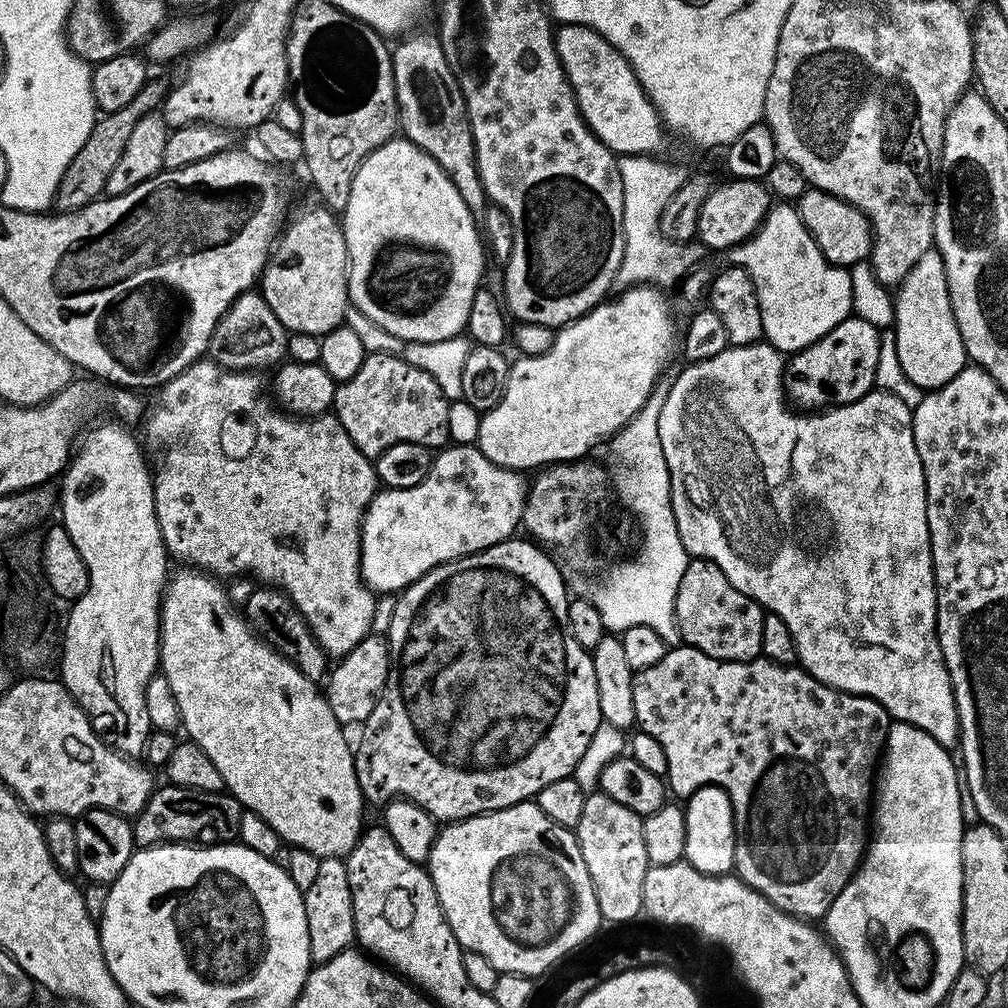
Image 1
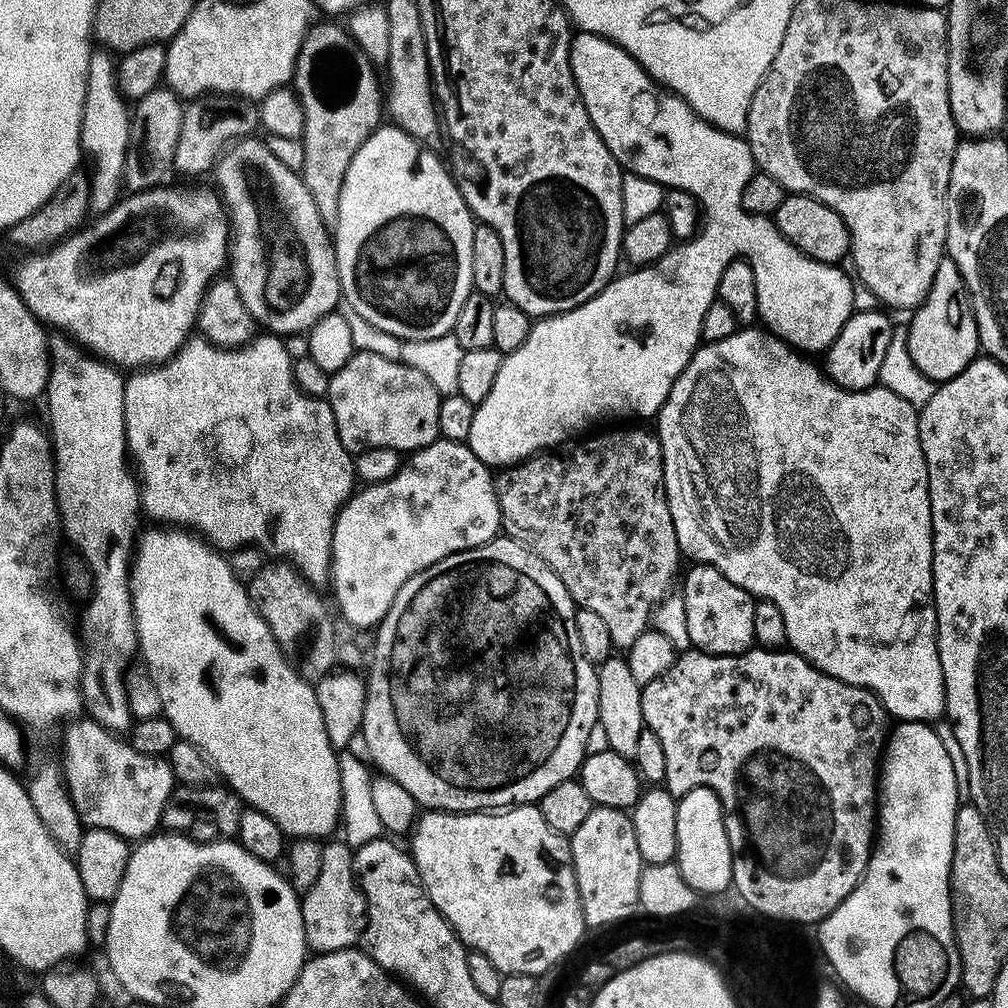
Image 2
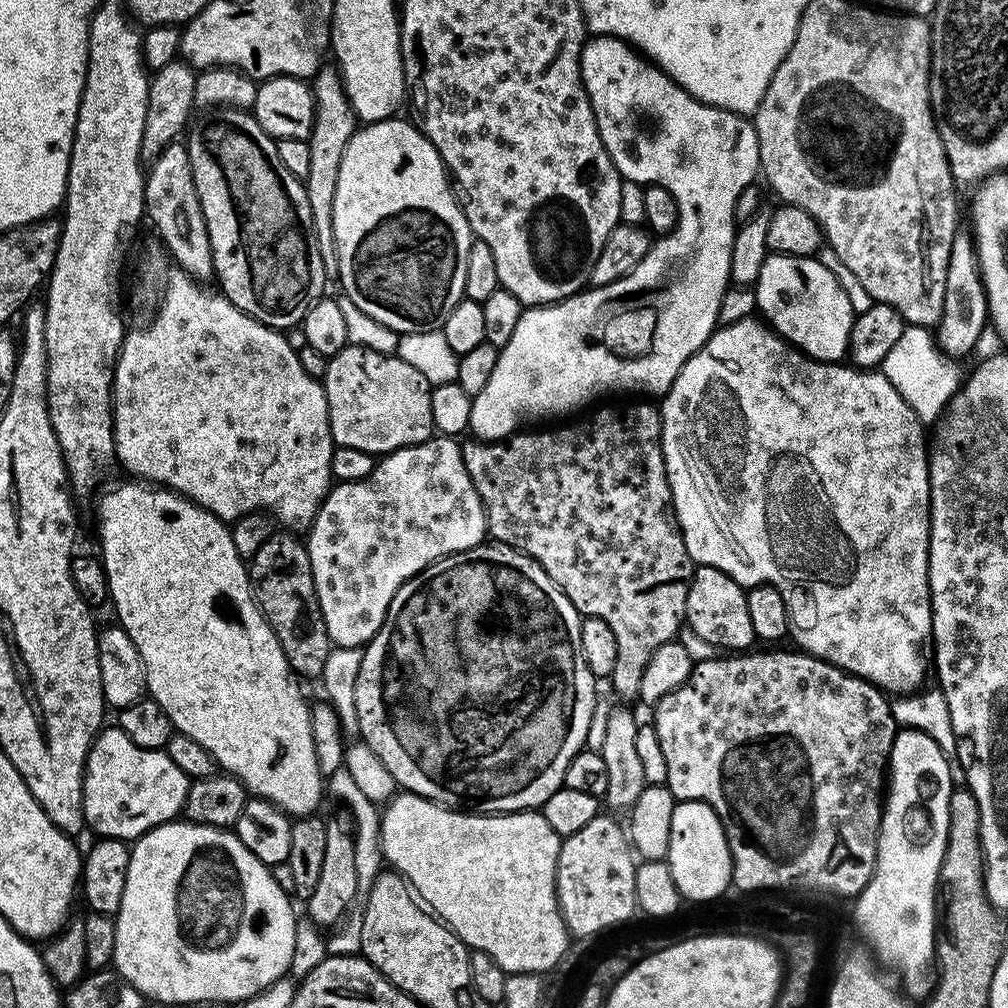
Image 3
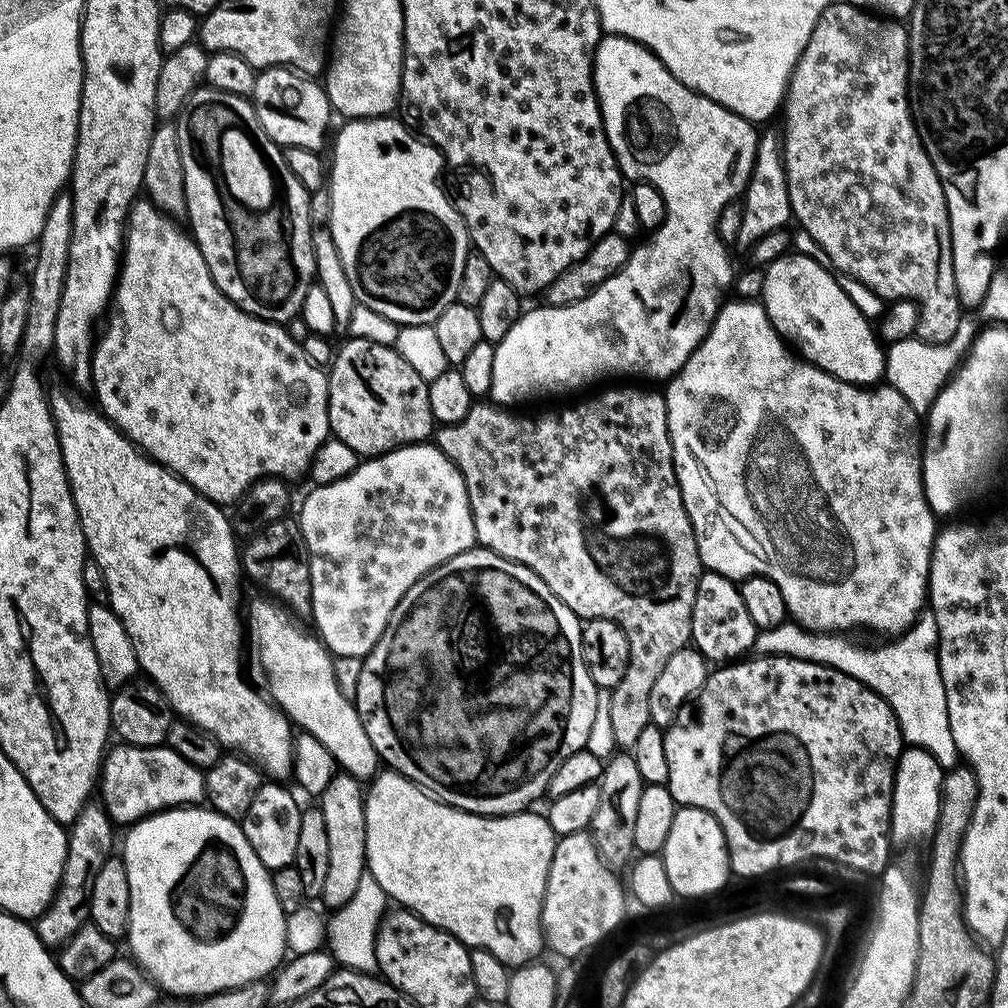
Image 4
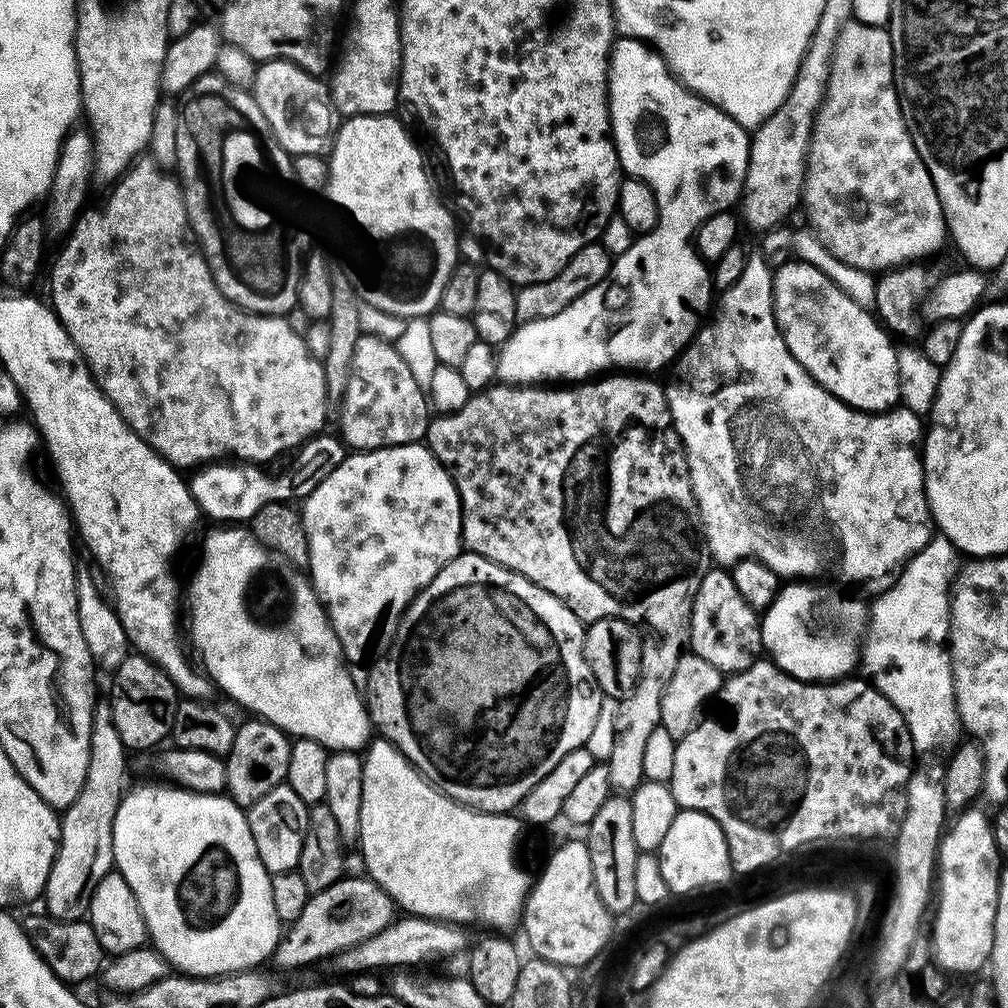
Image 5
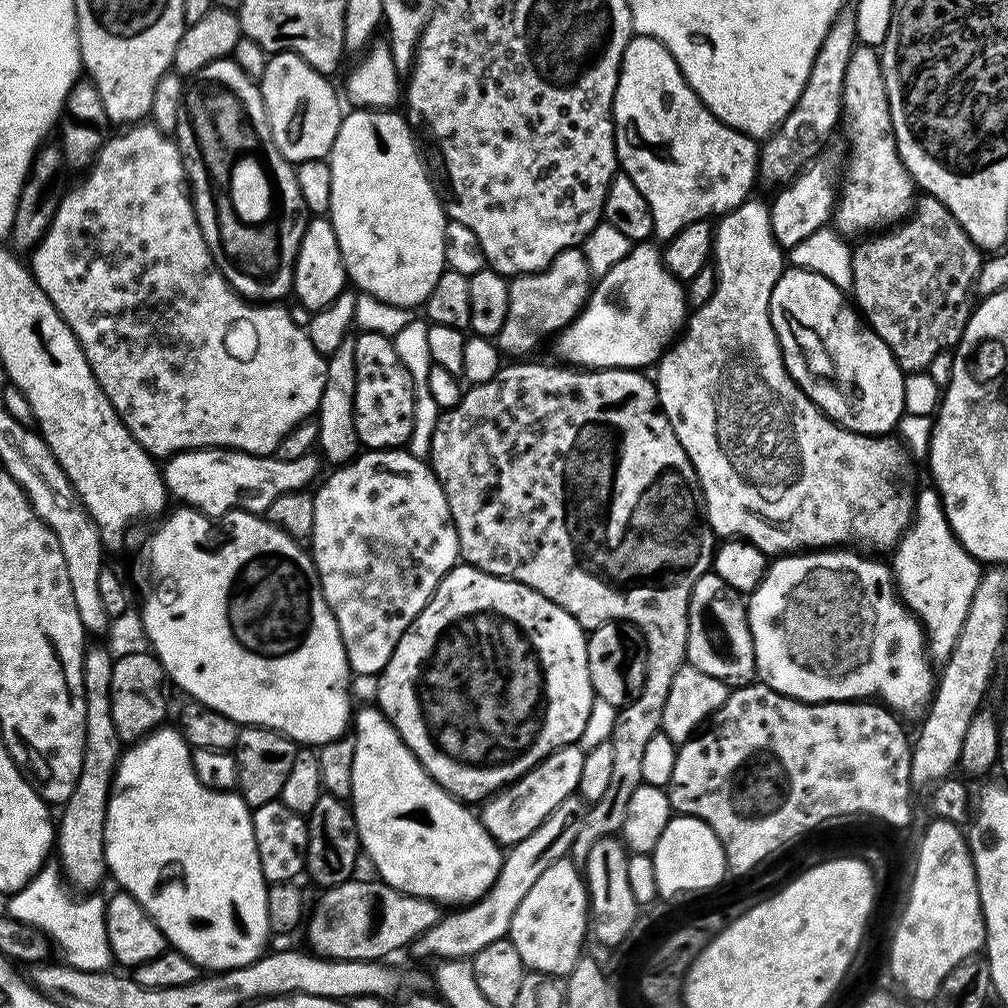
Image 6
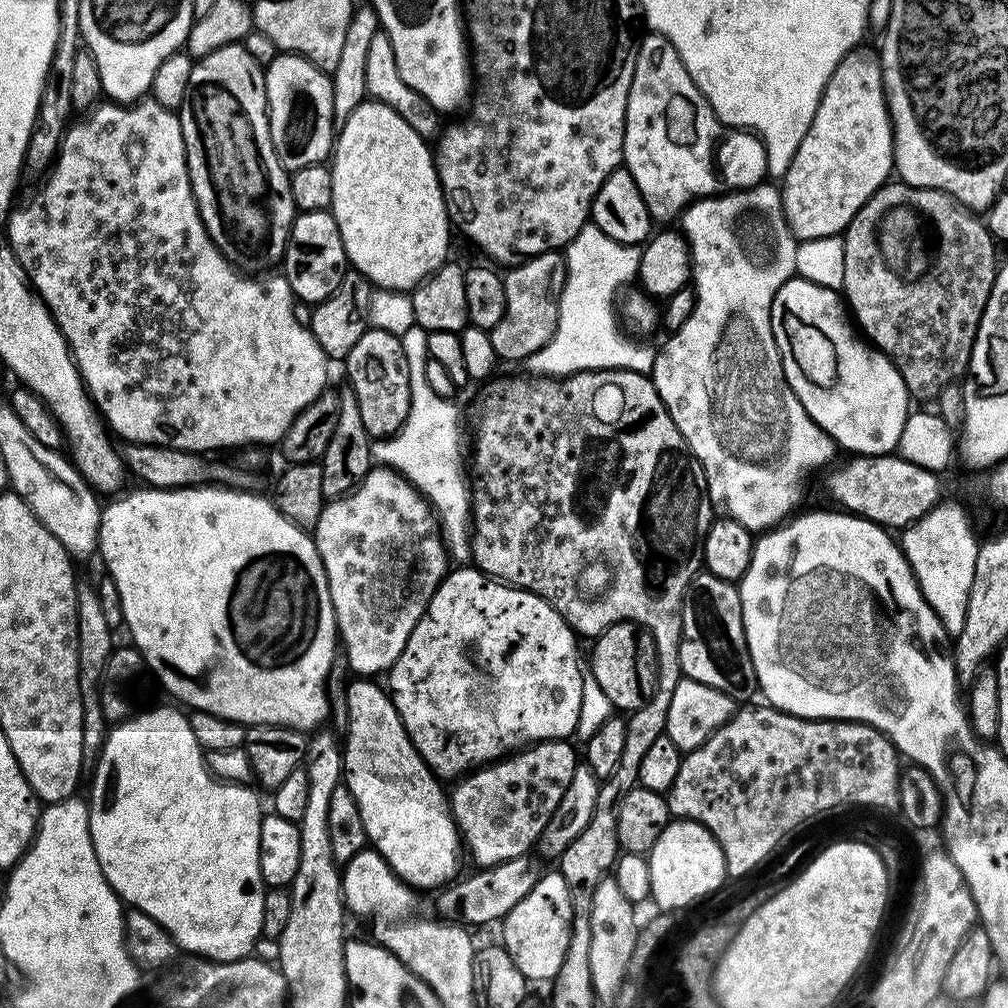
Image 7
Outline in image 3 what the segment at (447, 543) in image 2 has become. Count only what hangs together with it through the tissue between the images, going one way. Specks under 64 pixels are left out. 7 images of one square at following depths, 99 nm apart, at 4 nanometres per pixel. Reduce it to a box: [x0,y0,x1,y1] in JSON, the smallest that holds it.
[306,435,488,649]

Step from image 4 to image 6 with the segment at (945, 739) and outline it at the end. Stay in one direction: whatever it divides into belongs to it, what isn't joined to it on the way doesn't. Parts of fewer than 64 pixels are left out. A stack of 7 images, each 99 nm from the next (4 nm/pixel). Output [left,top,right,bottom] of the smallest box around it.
[890,487,982,660]

